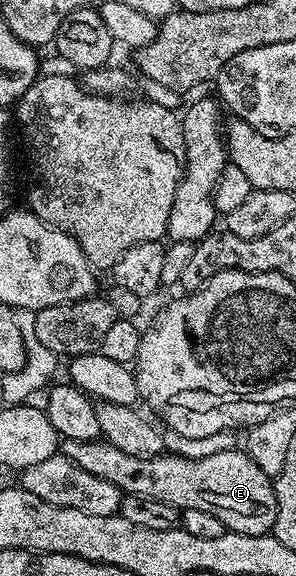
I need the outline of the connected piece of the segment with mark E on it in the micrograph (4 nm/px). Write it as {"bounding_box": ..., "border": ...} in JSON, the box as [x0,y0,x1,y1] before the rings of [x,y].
{"bounding_box":[61,439,277,536],"border":[[[105,439],[97,440],[63,440],[61,444],[62,455],[72,460],[77,466],[81,466],[81,470],[89,470],[89,474],[97,474],[97,478],[105,478],[105,482],[113,482],[113,486],[117,486],[120,492],[124,494],[134,494],[140,498],[150,498],[152,500],[162,500],[163,503],[171,505],[176,510],[185,508],[196,508],[197,510],[205,510],[205,514],[213,514],[213,518],[217,518],[223,523],[224,529],[237,534],[249,534],[250,536],[265,536],[274,529],[275,519],[277,518],[277,494],[275,493],[275,485],[272,477],[265,474],[265,470],[261,470],[261,466],[257,466],[257,462],[253,462],[253,458],[249,458],[246,451],[232,450],[230,452],[222,452],[221,454],[209,454],[209,458],[201,458],[194,460],[193,458],[185,458],[184,456],[173,456],[170,454],[160,454],[157,456],[149,456],[140,458],[133,454],[125,454],[125,450],[117,450],[117,446],[113,446]]]}

